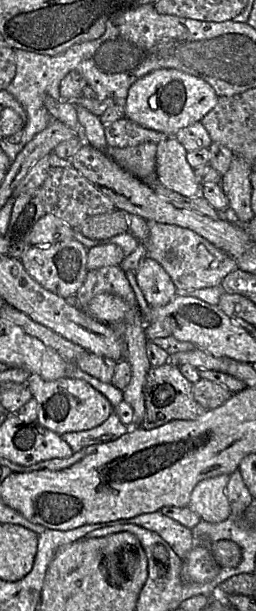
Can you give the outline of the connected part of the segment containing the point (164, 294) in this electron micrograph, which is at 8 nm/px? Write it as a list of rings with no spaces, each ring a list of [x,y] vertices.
[[[148,256],[135,271],[135,278],[147,303],[152,308],[168,304],[178,294],[164,268]]]

